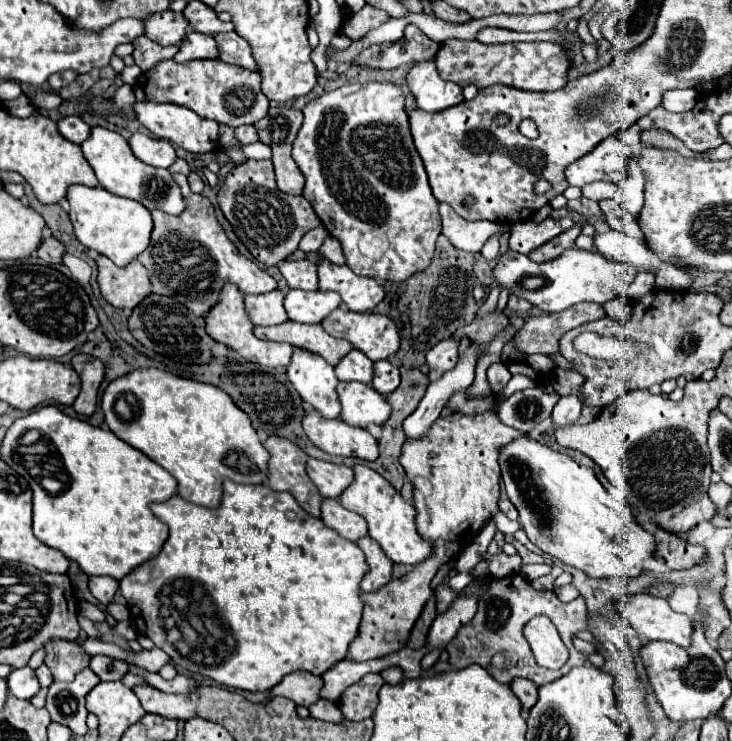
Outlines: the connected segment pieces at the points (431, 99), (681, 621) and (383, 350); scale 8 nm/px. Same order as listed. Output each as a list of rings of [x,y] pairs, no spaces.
[[[431,60],[415,64],[407,74],[407,82],[419,108],[425,112],[441,112],[465,100],[463,88],[443,80],[435,68],[435,62]]]
[[[645,592],[635,594],[629,602],[621,602],[621,612],[643,642],[665,640],[677,646],[691,646],[693,620],[673,612],[665,598]]]
[[[339,308],[323,320],[323,328],[335,338],[349,340],[353,348],[361,350],[375,362],[387,360],[399,350],[397,328],[393,320],[383,314],[359,314],[347,308]]]

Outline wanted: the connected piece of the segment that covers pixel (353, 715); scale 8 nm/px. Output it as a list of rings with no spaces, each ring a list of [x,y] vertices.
[[[367,674],[355,686],[349,686],[341,698],[341,712],[347,720],[365,720],[375,712],[377,692],[383,686],[379,674]]]

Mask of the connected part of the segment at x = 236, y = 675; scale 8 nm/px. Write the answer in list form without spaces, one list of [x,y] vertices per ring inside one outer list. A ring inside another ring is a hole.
[[[227,478],[223,482],[223,500],[217,510],[197,506],[193,502],[183,500],[181,496],[173,496],[167,502],[153,504],[151,510],[161,522],[165,522],[169,526],[169,540],[165,542],[165,546],[157,558],[145,562],[135,572],[131,572],[127,578],[123,578],[119,584],[119,590],[121,590],[123,598],[127,600],[127,606],[131,612],[131,622],[137,628],[137,632],[151,638],[155,642],[155,646],[161,648],[177,668],[187,670],[191,674],[211,678],[217,684],[227,686],[227,688],[237,688],[237,690],[247,690],[247,692],[265,692],[265,690],[271,690],[273,686],[277,686],[283,676],[287,676],[295,670],[305,670],[315,676],[321,676],[321,674],[325,674],[325,670],[329,670],[331,666],[335,666],[337,662],[347,658],[349,644],[359,634],[359,622],[361,622],[361,610],[363,610],[361,580],[369,572],[369,566],[365,562],[361,548],[355,542],[341,538],[335,530],[327,528],[321,522],[321,518],[309,516],[295,502],[295,498],[289,492],[277,492],[263,484],[261,486],[237,484]]]

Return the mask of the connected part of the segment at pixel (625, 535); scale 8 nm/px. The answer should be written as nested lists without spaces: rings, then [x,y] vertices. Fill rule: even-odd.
[[[529,436],[505,446],[499,462],[507,496],[519,510],[519,524],[545,554],[585,572],[589,578],[623,580],[637,578],[643,572],[643,560],[653,558],[655,538],[637,524],[627,502],[627,482],[618,487],[607,480],[611,485],[609,496],[591,468],[579,466],[567,454],[529,440]]]

